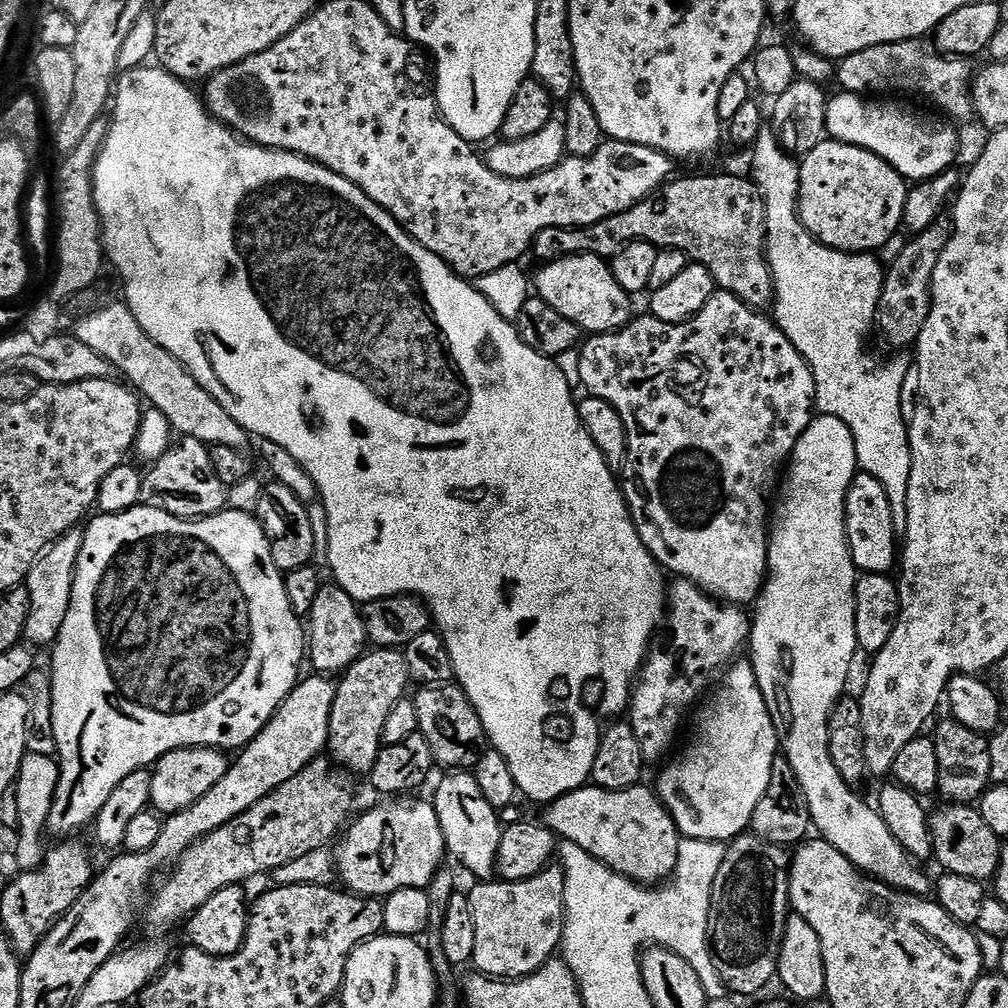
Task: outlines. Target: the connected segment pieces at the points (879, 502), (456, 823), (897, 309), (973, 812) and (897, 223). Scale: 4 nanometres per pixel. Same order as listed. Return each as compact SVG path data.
M858 474L852 479L846 502L846 528L848 545L852 550L852 561L861 573L869 576L883 576L891 573L891 568L898 564L898 529L894 522L892 503L878 478L867 474Z
M460 770L455 774L448 774L444 781L436 788L434 807L440 829L444 835L444 842L449 853L452 852L473 872L476 878L488 878L493 875L496 867L496 857L500 854L500 838L502 823L497 809L492 807L476 785L475 775Z
M941 226L927 228L913 235L912 241L901 250L887 269L884 278L884 290L880 293L878 309L878 328L896 348L911 349L920 339L926 318L932 309L932 275L940 257L940 251L948 244L949 229Z
M948 806L945 812L931 817L930 827L934 841L934 860L941 864L944 872L962 874L962 878L974 878L988 882L1000 869L1001 837L986 826L986 818L972 806Z
M829 138L803 157L798 215L812 239L834 249L835 252L872 254L877 251L875 248L882 247L896 231L901 231L909 191L909 181L873 152Z

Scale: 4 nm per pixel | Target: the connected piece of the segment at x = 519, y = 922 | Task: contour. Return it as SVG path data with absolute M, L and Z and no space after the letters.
M545 870L528 880L515 882L480 882L473 892L467 893L476 927L471 963L476 964L477 973L505 982L515 982L525 976L533 976L557 955L564 939L564 874L560 870L552 871Z

